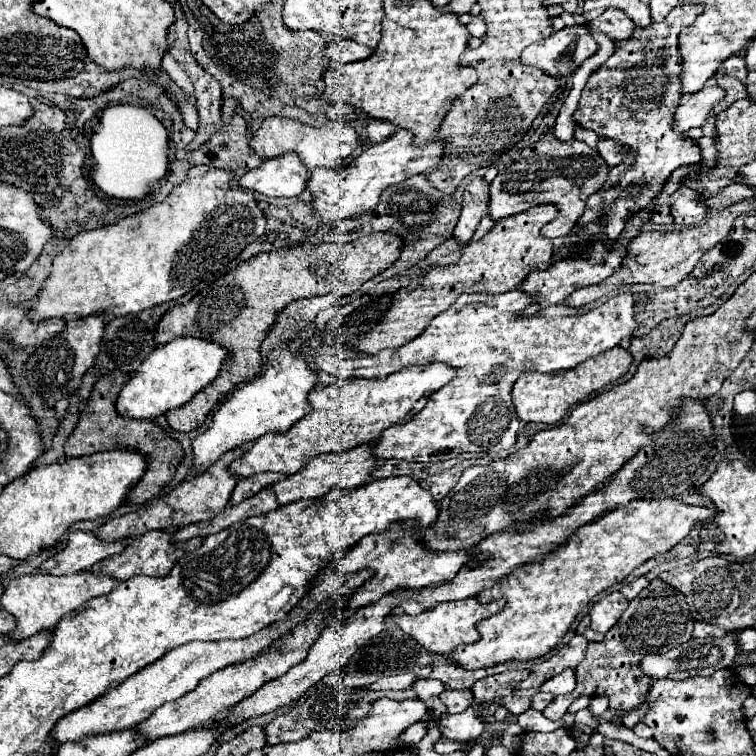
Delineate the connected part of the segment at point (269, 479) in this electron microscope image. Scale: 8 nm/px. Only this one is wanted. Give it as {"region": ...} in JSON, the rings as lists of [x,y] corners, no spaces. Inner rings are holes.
{"region":[[[258,473],[246,479],[240,479],[230,495],[230,505],[238,505],[240,501],[248,499],[250,495],[256,495],[260,489],[268,487],[270,483],[278,483],[280,479],[284,479],[284,473]]]}

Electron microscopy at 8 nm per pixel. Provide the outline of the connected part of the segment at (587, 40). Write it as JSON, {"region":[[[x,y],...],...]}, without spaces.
{"region":[[[574,25],[526,47],[522,53],[522,63],[538,67],[556,79],[564,79],[572,75],[584,59],[594,55],[596,49],[598,45],[590,37],[588,29]]]}

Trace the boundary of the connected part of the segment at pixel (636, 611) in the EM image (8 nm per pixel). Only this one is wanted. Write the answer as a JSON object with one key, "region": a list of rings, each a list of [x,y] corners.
{"region":[[[654,579],[642,593],[630,601],[628,609],[616,623],[616,627],[604,635],[600,643],[588,643],[588,651],[584,661],[576,667],[576,691],[570,695],[556,697],[546,709],[544,715],[552,721],[558,721],[570,707],[570,703],[580,695],[604,695],[610,699],[610,709],[616,711],[630,711],[636,709],[650,689],[650,677],[646,677],[638,667],[644,655],[650,653],[666,653],[682,643],[692,639],[692,625],[694,619],[690,615],[688,603],[680,591],[674,591],[666,581]]]}

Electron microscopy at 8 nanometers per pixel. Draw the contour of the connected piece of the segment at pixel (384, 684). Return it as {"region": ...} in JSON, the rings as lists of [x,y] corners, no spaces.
{"region":[[[396,675],[396,677],[382,677],[376,683],[372,683],[368,689],[370,691],[384,691],[384,689],[392,689],[392,691],[402,691],[402,689],[410,689],[414,681],[414,675]]]}

